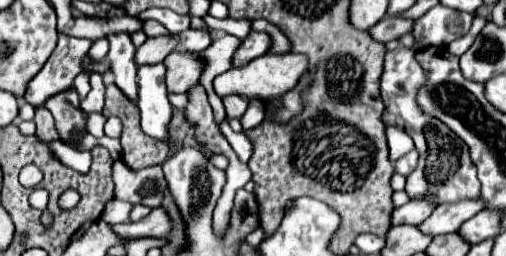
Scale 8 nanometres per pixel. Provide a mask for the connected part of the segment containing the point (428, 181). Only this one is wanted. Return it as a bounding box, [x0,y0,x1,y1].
[381,46,481,204]

